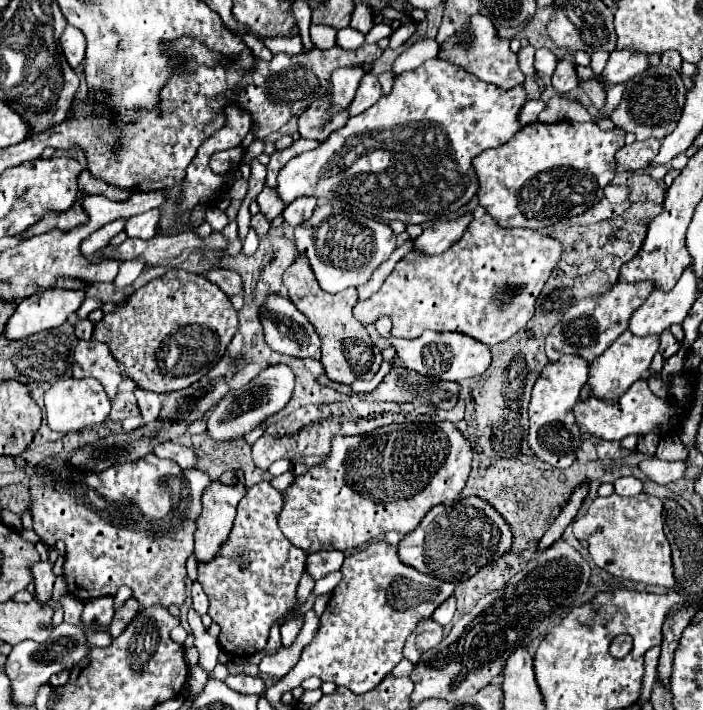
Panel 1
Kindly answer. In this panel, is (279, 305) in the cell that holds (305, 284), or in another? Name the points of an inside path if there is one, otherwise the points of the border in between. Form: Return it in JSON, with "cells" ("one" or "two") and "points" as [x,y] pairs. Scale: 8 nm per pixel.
{"cells":"two","points":[[285,293],[299,309],[299,312],[302,312],[307,317],[307,320],[310,320],[315,332],[319,335],[321,341],[320,360]]}

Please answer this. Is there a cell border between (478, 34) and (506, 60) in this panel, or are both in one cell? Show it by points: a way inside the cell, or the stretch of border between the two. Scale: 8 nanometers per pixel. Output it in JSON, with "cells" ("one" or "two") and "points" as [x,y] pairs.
{"cells":"one","points":[[491,49]]}

